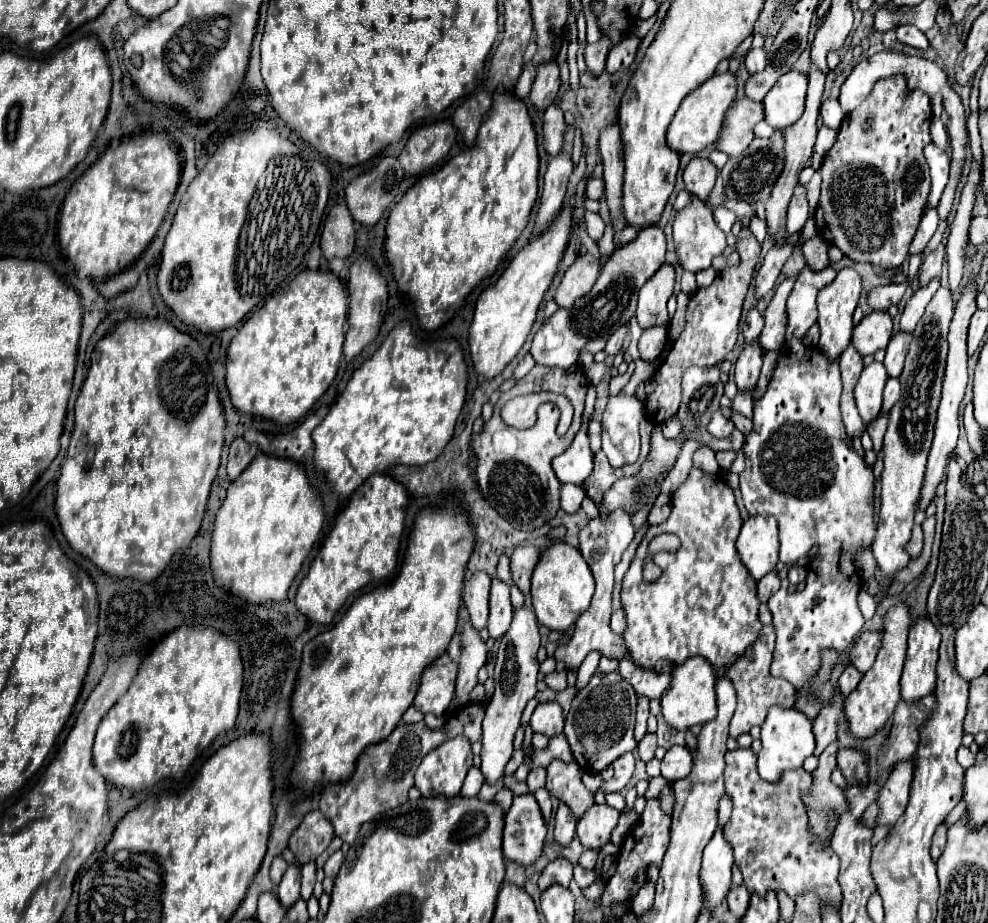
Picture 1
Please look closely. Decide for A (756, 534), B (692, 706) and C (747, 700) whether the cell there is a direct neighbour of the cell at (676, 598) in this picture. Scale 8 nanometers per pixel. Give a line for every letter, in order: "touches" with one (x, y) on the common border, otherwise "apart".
A: touches (740, 557)
B: touches (700, 656)
C: touches (745, 649)

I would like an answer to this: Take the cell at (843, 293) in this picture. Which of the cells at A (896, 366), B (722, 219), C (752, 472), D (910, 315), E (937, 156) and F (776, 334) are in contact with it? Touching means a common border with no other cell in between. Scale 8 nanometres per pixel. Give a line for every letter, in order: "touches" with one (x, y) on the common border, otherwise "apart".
A: apart
B: apart
C: touches (819, 292)
D: apart
E: apart
F: apart

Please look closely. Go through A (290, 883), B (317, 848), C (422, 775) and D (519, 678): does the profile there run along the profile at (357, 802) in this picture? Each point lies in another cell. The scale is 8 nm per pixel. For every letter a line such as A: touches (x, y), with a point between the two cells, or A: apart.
A: apart
B: touches (327, 817)
C: touches (438, 746)
D: touches (482, 721)

